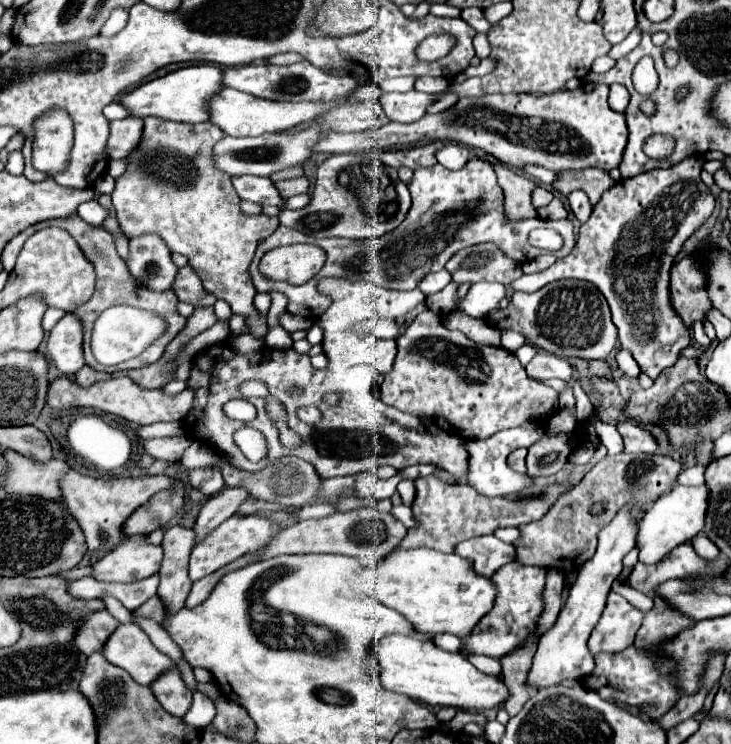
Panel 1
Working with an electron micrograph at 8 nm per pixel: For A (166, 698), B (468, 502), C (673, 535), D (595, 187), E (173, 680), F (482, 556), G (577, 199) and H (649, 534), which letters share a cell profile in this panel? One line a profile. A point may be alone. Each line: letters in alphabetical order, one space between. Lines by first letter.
A E
B
C H
D
F
G

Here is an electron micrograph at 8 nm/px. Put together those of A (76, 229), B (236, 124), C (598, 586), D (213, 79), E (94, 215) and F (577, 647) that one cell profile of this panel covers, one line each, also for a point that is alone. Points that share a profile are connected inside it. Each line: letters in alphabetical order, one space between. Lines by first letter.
A
B
C F
D
E

